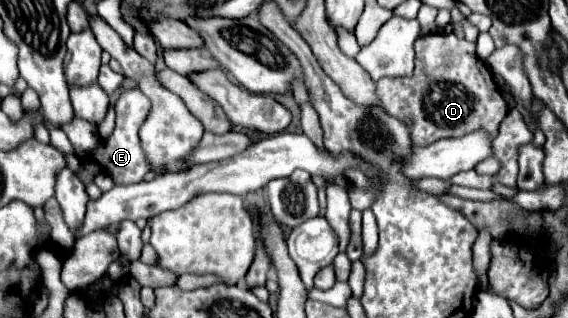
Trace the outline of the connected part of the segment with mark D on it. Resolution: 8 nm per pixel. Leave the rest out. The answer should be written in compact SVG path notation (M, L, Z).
M454 32L426 34L426 36L418 38L414 46L416 46L416 68L410 78L382 78L376 82L376 90L378 90L378 98L380 98L382 106L390 114L396 114L398 118L404 118L410 122L414 144L430 146L436 140L464 136L478 128L486 128L494 136L500 122L508 114L508 106L502 100L502 94L500 94L488 66L480 58L476 60L476 46L460 40Z

